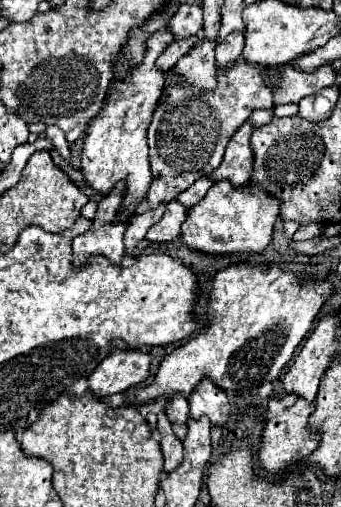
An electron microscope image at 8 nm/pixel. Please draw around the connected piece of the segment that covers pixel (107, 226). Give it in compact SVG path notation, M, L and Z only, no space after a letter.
M117 183L111 193L101 199L91 231L85 231L73 239L73 269L81 269L85 265L83 259L89 259L91 255L103 255L115 265L121 263L125 255L123 233L127 223L115 223L115 217L123 201L123 191L125 185Z

